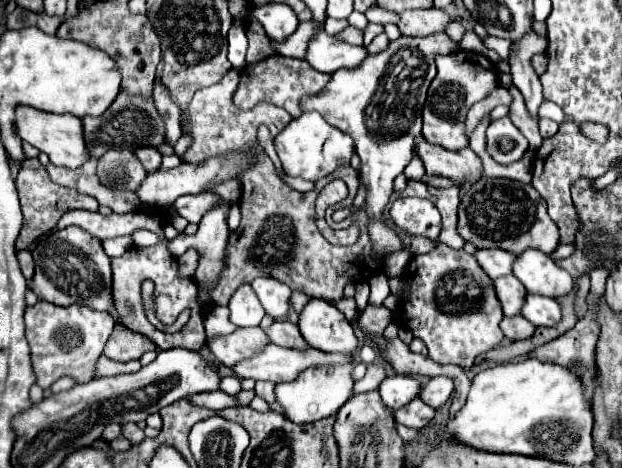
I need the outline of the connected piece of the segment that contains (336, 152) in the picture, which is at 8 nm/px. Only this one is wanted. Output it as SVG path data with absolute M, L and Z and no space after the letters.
M308 111L298 119L292 119L276 137L274 147L280 157L280 163L290 177L302 177L308 181L318 181L330 173L334 173L338 167L350 165L350 159L354 155L352 137L348 133L328 125L320 113Z

